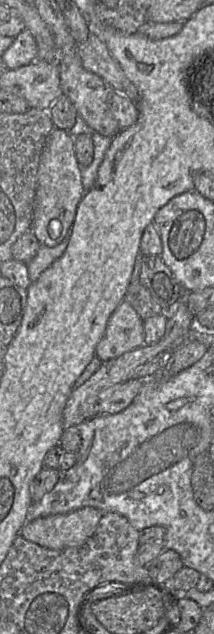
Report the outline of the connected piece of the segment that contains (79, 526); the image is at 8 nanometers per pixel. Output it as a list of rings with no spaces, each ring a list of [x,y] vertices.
[[[84,507],[64,514],[37,518],[26,523],[21,536],[42,547],[62,550],[84,544],[94,533],[103,512]]]

